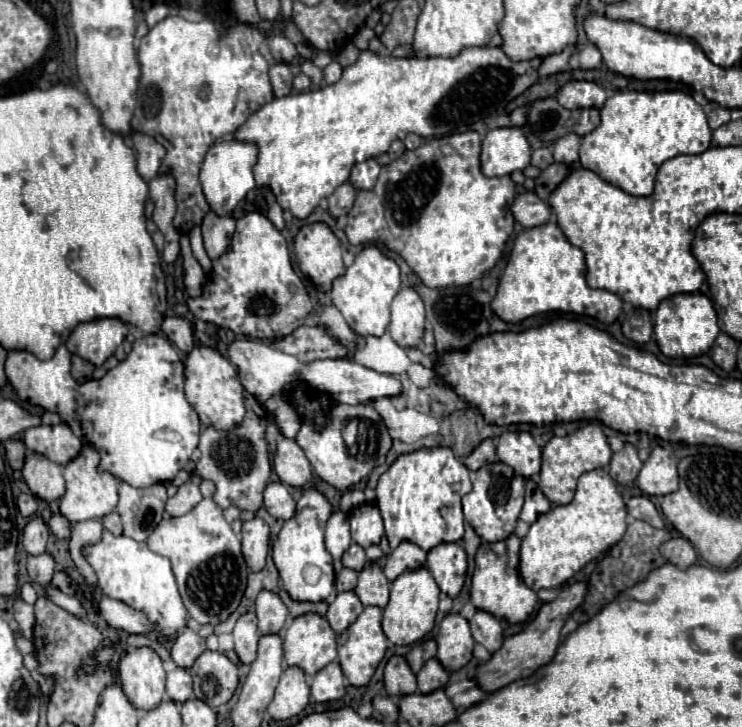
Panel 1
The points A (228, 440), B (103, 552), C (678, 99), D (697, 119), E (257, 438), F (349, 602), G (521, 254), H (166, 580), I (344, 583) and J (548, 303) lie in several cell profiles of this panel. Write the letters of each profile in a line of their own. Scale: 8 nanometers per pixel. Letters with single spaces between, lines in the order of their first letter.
A E
B H
C D
F
G J
I

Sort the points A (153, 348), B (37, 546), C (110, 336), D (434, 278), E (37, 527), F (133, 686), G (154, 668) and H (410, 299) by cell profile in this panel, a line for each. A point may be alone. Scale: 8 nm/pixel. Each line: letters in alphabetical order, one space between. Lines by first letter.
A
B E
C
D
F G
H

